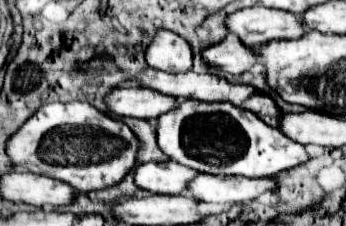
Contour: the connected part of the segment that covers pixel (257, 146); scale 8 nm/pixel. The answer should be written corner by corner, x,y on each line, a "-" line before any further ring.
182,100
178,110
158,118
158,144
170,160
206,174
238,174
246,178
276,176
310,160
304,144
286,138
250,110
228,102

